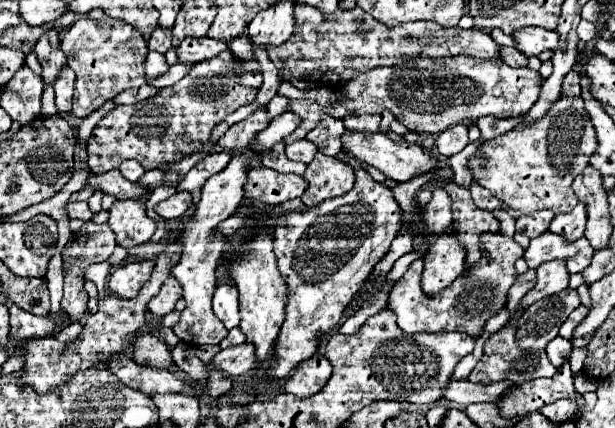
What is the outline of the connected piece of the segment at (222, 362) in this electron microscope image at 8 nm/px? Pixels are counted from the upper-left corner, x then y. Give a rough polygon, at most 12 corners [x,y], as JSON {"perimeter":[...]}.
{"perimeter":[[252,344],[220,350],[206,364],[230,378],[252,370]]}

